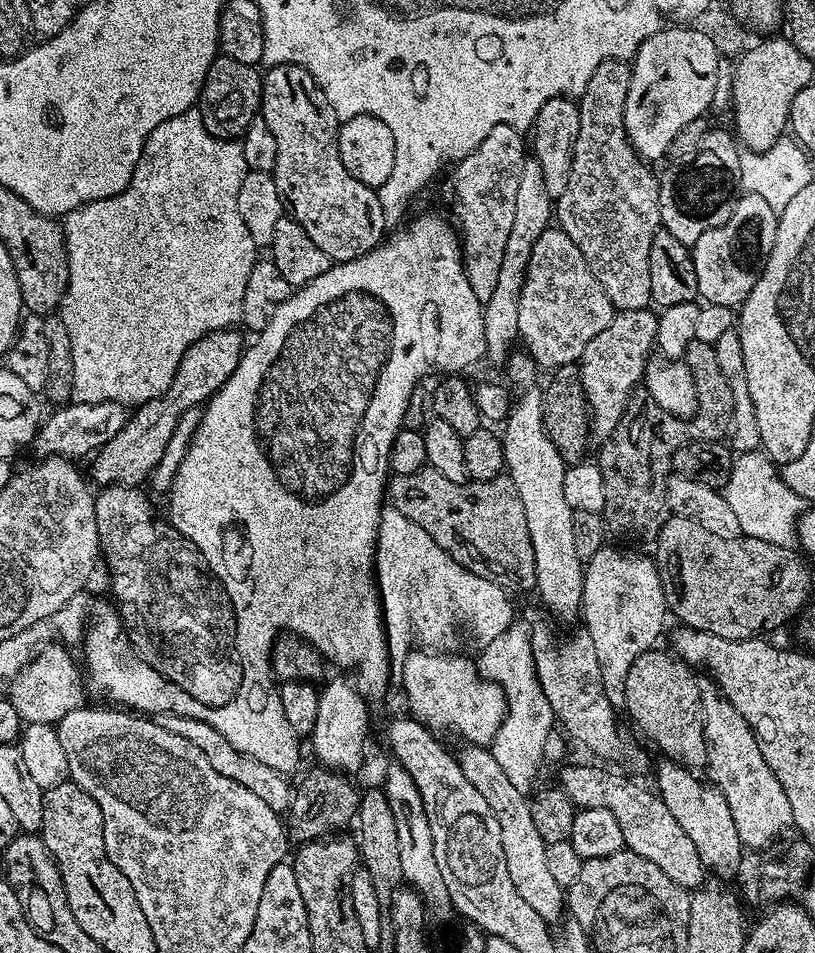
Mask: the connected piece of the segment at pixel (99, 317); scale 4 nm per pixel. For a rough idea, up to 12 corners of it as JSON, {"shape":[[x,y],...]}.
{"shape":[[193,106],[63,217],[72,400],[241,323],[249,172]]}

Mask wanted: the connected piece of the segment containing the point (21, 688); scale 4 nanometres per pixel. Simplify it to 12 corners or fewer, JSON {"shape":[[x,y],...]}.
{"shape":[[59,642],[33,656],[10,699],[24,724],[55,726],[85,703]]}

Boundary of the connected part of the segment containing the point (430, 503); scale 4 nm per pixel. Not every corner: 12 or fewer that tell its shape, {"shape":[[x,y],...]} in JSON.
{"shape":[[427,466],[386,496],[458,566],[536,587],[526,509],[506,474]]}

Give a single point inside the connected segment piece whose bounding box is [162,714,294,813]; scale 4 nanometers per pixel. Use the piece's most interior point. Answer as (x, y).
(271, 785)

